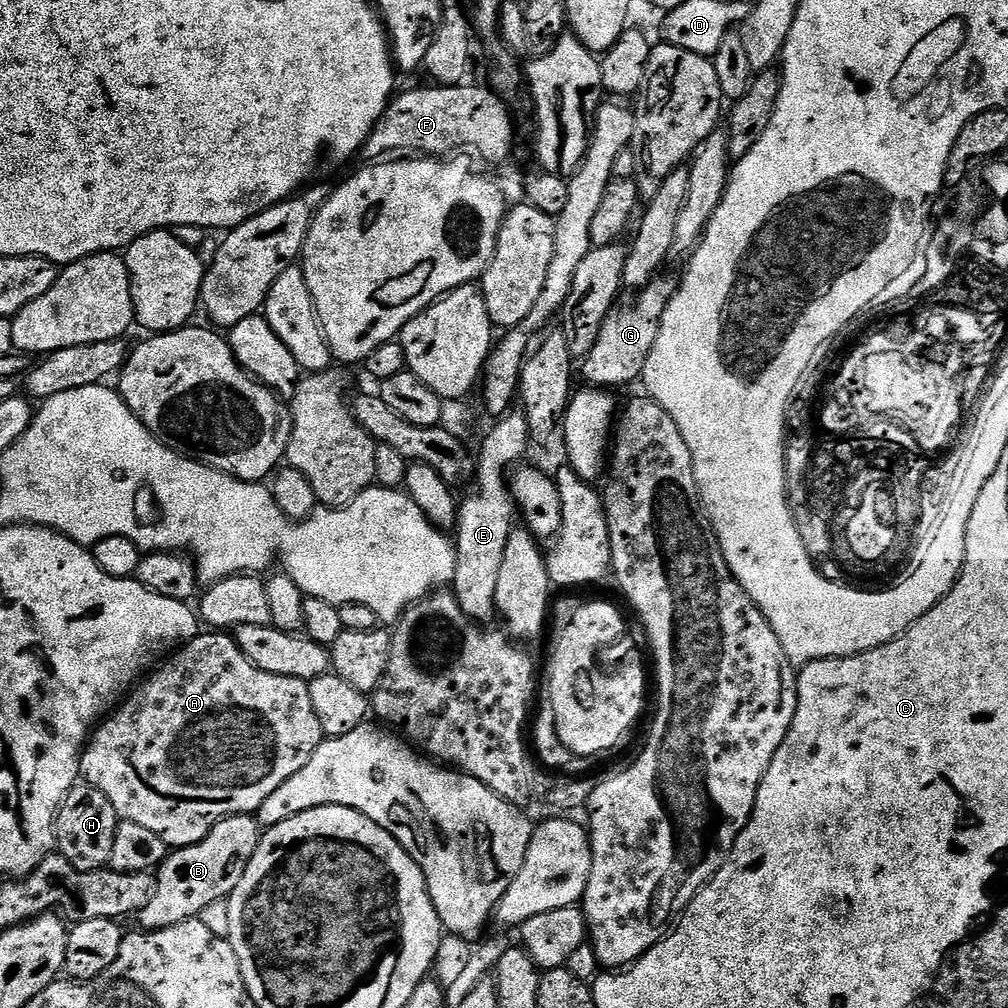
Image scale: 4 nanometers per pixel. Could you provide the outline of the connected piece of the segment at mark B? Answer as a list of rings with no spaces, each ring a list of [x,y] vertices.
[[[255,815],[226,816],[212,827],[202,842],[175,849],[155,873],[156,889],[138,914],[139,927],[144,930],[169,928],[178,922],[197,919],[210,902],[227,900],[238,882],[242,882],[242,874],[246,874],[246,866],[250,858],[254,858],[254,850],[258,850],[261,835]]]

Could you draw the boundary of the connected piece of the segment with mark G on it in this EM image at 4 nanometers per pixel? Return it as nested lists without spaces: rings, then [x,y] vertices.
[[[657,275],[656,279],[651,280],[645,288],[639,289],[635,293],[636,305],[633,308],[623,308],[617,306],[610,310],[610,314],[606,314],[606,322],[602,322],[602,330],[598,334],[598,342],[594,342],[594,350],[590,350],[588,356],[583,357],[584,376],[589,385],[605,390],[616,390],[619,384],[632,384],[641,379],[644,375],[644,367],[646,366],[646,358],[650,354],[650,350],[654,350],[654,342],[660,333],[660,319],[666,310],[666,306],[670,302],[670,298],[676,295],[678,287],[675,279]]]

